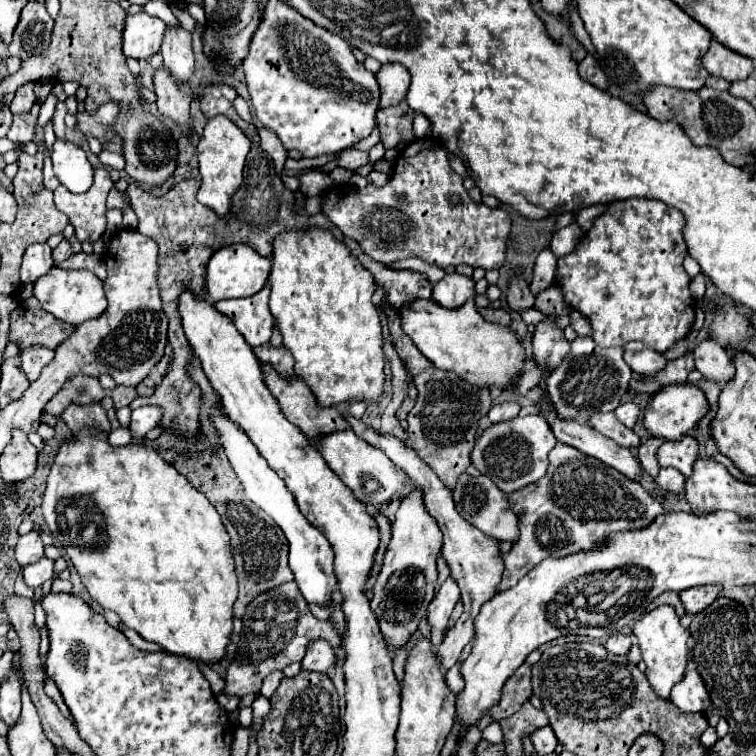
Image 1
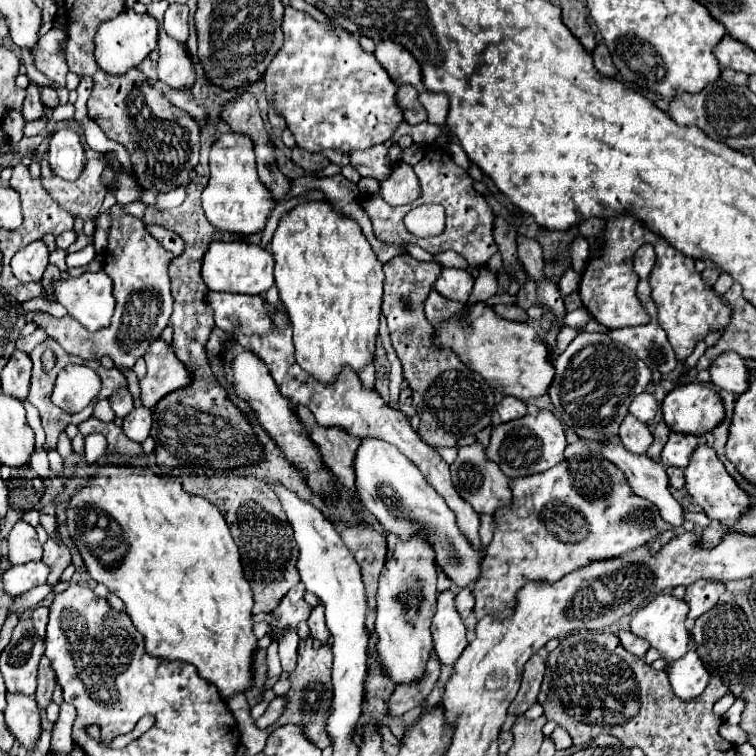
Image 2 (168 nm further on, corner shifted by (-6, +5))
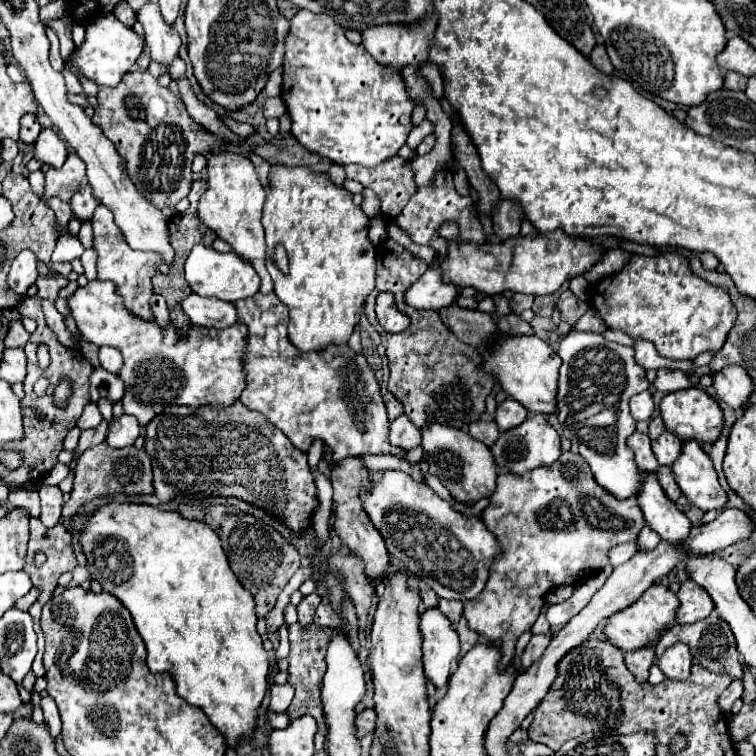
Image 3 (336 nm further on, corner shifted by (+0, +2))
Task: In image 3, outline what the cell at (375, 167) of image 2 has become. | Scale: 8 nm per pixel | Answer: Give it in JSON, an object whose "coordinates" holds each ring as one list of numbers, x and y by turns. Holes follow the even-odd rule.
{"coordinates":[[395,156,373,170,365,166,345,166,347,178,361,182,365,188,371,188,381,198,381,210,389,216,401,214,409,198,417,192,417,184,413,180,411,162]]}

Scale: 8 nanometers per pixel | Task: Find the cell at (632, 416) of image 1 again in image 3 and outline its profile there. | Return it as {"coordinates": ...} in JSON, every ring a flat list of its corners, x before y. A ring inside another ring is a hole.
{"coordinates":[[645,390,645,392,639,392,631,398,631,414,635,420,651,420,655,412,655,404,651,400,651,392]]}

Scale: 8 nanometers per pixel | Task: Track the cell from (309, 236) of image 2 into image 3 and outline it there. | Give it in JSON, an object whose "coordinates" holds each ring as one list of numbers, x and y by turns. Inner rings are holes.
{"coordinates":[[271,166,267,200,263,206,263,226,269,250,277,244,285,246,289,254,289,272,281,274,273,262,269,262,269,274,273,278,277,298,289,308,289,340,299,346,301,352,347,342,357,326,357,312,363,308,363,298,373,290,375,282,375,248,367,236,369,222,371,220,365,216,361,206,355,206,353,194,335,186,329,180,329,174,313,172,303,166]]}

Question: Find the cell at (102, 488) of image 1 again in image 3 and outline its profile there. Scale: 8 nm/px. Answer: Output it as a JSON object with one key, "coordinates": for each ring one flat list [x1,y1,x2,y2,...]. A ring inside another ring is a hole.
{"coordinates":[[109,504,99,508,81,532,91,578,115,594,133,614,135,626,147,646,151,672,169,672,177,694,191,706,201,706,229,748,249,742,257,728,257,712,267,692,269,656,255,630,255,600,229,568,221,540,203,522,181,518,145,504]]}

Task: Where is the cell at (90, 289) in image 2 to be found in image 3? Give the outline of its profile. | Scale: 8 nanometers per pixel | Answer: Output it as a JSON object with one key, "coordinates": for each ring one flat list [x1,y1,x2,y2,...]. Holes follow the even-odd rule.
{"coordinates":[[93,280,85,288,77,288,77,292,67,302,79,332,89,342,97,346,113,346,121,352,123,368,117,372,117,376,125,382,125,396,121,398,121,404,125,414,131,414,139,420,139,426,147,426,167,406,189,406,189,408,231,406,233,402,239,400,241,392,247,386,245,368,243,368,243,354,247,350,247,326,241,322,223,330,191,326,191,330,183,338,181,334,177,334,177,328,173,324,169,324,169,328,161,328,155,322,155,318,143,320,139,316,133,316,125,308,123,298,117,294,113,282,101,282,101,280]]}

